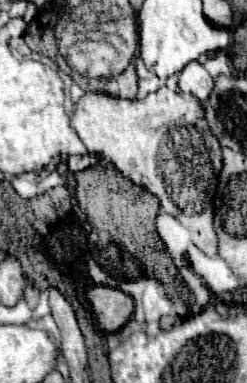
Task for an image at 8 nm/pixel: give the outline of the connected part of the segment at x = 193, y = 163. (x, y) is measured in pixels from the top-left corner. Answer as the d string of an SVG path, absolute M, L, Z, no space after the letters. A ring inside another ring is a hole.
M166 86L144 100L86 94L76 104L72 124L90 152L110 160L124 178L150 190L160 200L160 206L190 230L192 242L206 256L216 254L218 238L212 226L214 210L210 196L222 168L222 154L218 140L214 140L206 120L202 120L202 102L184 100Z

